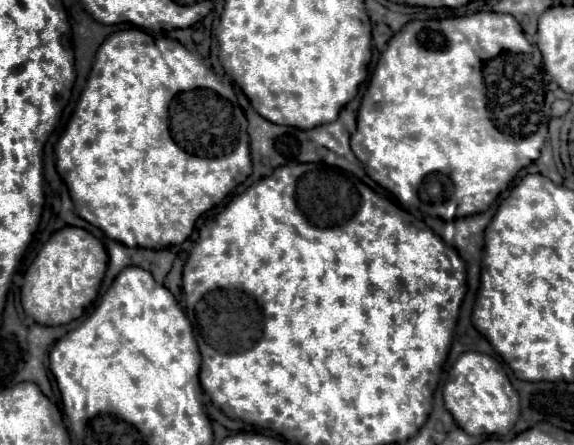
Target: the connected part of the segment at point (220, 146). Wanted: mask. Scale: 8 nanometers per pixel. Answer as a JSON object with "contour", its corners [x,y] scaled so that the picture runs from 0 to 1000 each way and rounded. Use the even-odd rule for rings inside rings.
{"contour":[[[228,63],[228,67],[211,67],[211,72],[200,72],[200,76],[193,76],[176,103],[172,103],[172,112],[169,112],[169,121],[166,121],[166,139],[162,139],[162,153],[159,153],[159,162],[155,162],[155,180],[152,180],[152,193],[148,193],[148,202],[145,202],[145,211],[141,211],[141,220],[138,220],[138,229],[134,229],[134,252],[127,252],[127,261],[124,261],[124,270],[120,270],[120,279],[117,279],[117,292],[111,292],[108,306],[103,312],[103,324],[99,324],[99,333],[96,333],[96,346],[99,346],[99,382],[103,382],[103,391],[106,391],[106,378],[110,378],[110,409],[117,413],[117,422],[120,422],[120,436],[124,436],[124,445],[127,445],[127,454],[131,454],[131,467],[134,467],[134,481],[141,485],[141,490],[148,490],[155,503],[162,503],[166,512],[172,512],[172,517],[179,517],[190,535],[197,535],[197,530],[204,530],[204,544],[214,544],[218,553],[246,553],[246,557],[267,557],[267,562],[277,562],[277,557],[287,557],[287,553],[308,553],[308,548],[319,548],[322,539],[329,535],[340,519],[347,519],[348,515],[341,515],[343,497],[359,479],[364,476],[371,465],[383,463],[390,452],[397,452],[402,440],[406,422],[409,418],[416,418],[416,413],[427,409],[427,400],[437,391],[437,355],[434,355],[434,306],[430,306],[430,270],[427,270],[427,261],[423,261],[423,247],[416,243],[413,236],[413,222],[409,209],[402,193],[399,193],[390,180],[387,180],[368,153],[350,153],[345,148],[345,157],[336,160],[336,119],[329,115],[328,108],[322,108],[315,97],[307,90],[300,90],[294,85],[268,85],[260,81],[260,76],[249,67],[242,67],[242,63]],[[315,202],[333,202],[333,207],[322,207],[322,216],[315,216],[315,220],[308,220],[312,229],[305,229],[301,234],[301,256],[298,256],[298,301],[301,301],[301,310],[305,310],[305,319],[319,333],[312,333],[305,319],[301,319],[301,310],[298,310],[296,292],[294,292],[294,229],[301,225],[301,216],[308,211],[308,207],[315,207]]]}

